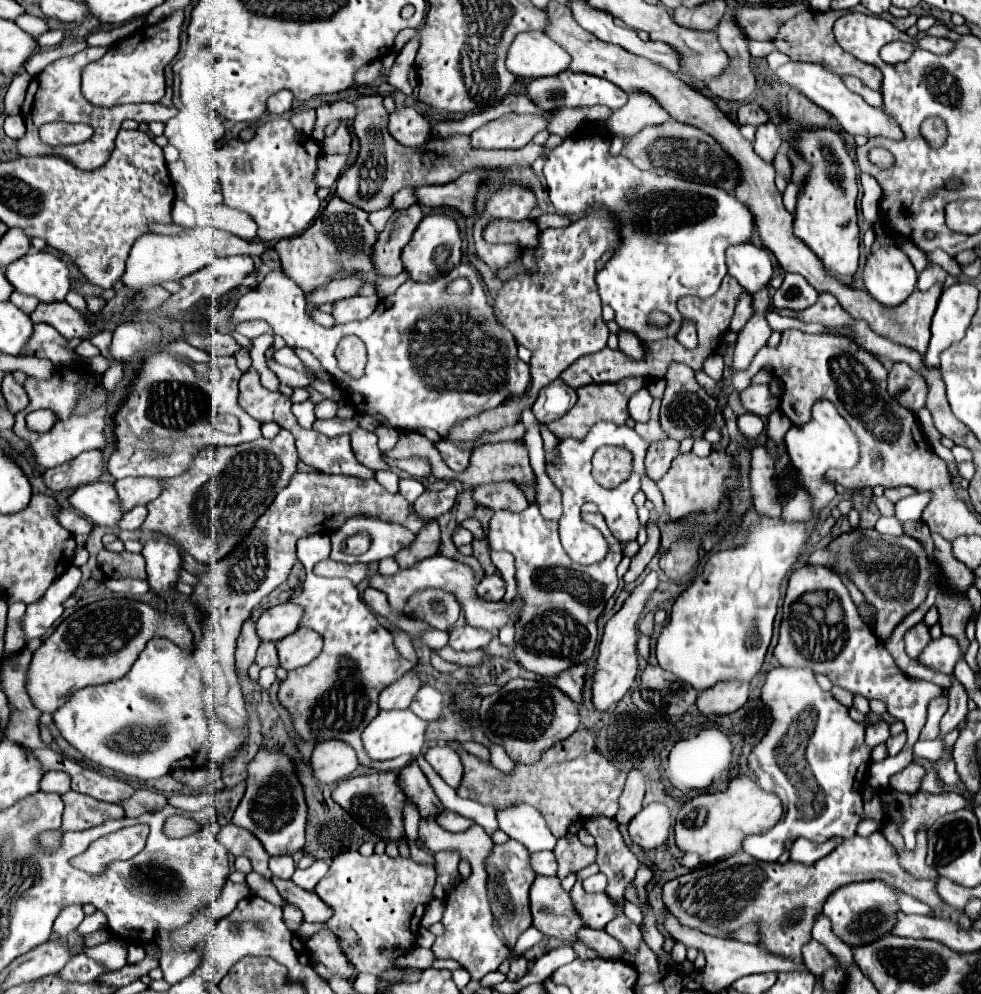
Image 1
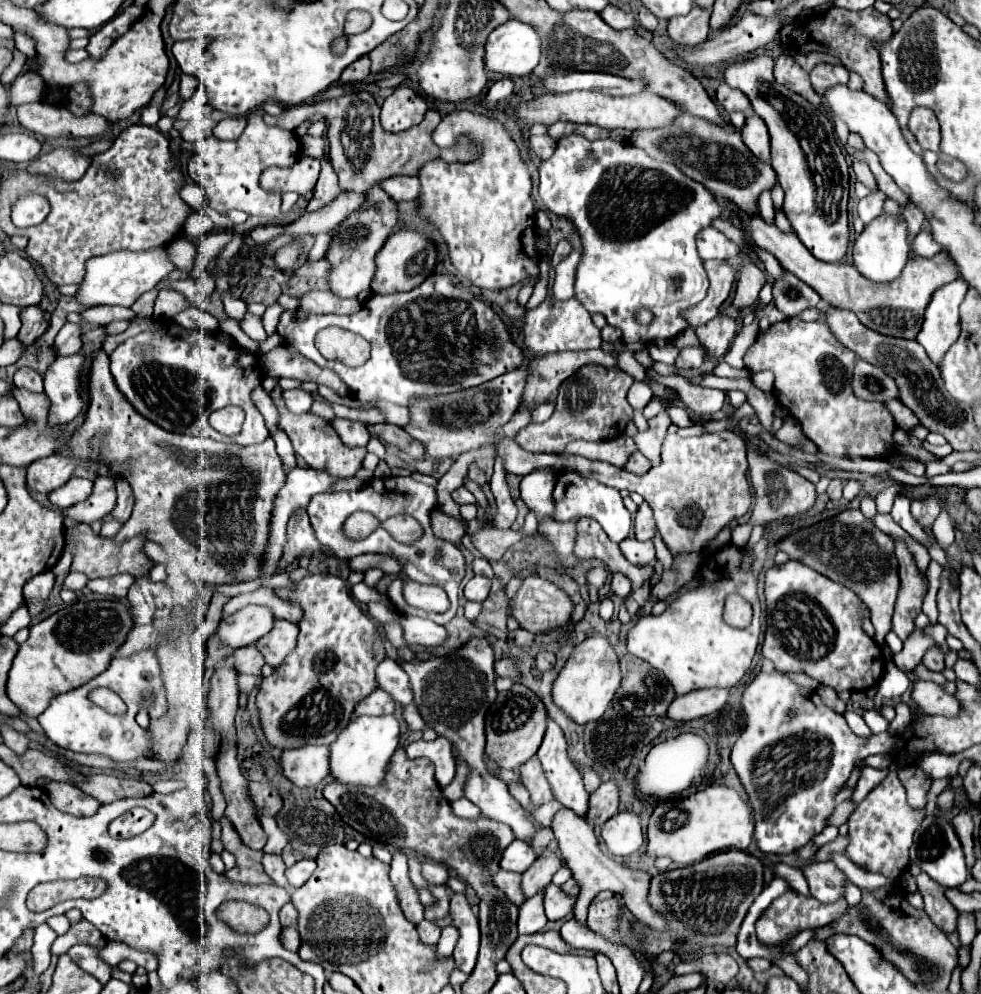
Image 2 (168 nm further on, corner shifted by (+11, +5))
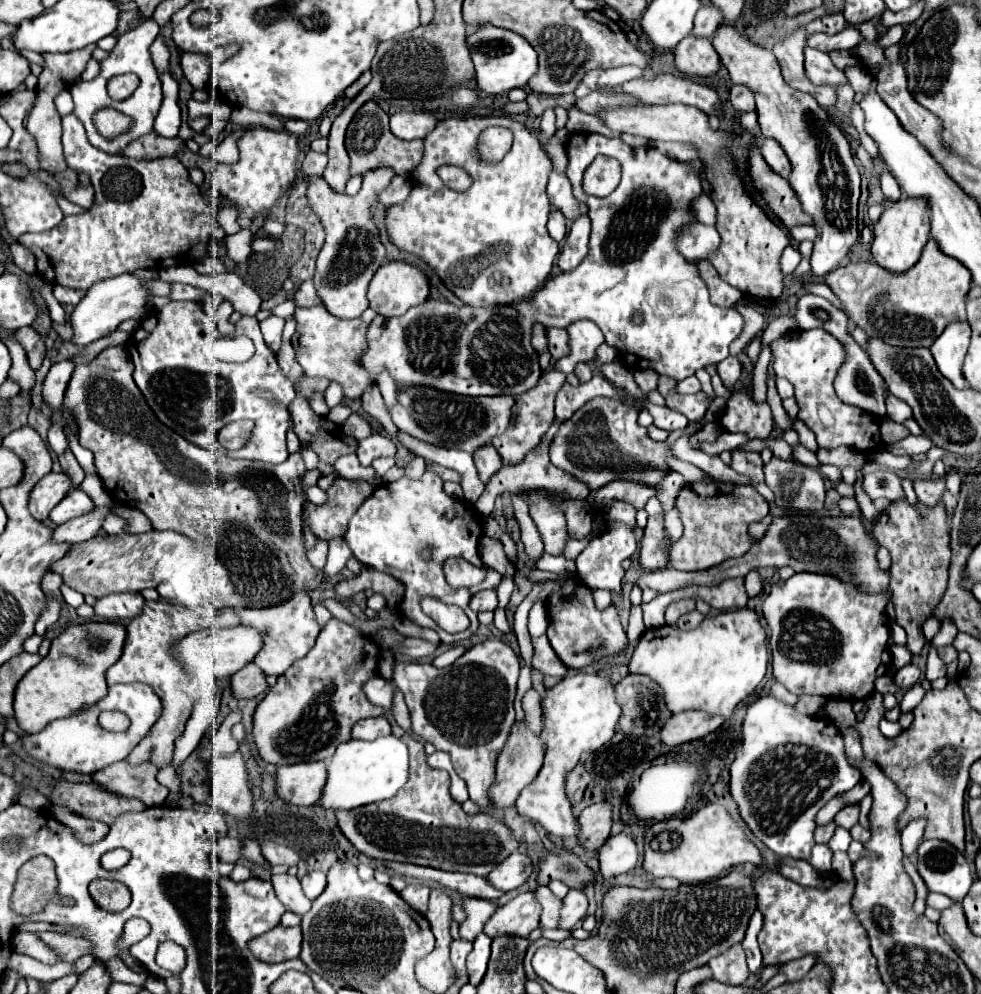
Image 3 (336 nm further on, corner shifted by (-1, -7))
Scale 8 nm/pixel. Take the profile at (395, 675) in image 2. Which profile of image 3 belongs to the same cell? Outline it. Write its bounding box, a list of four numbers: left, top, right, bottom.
[364,677,394,711]

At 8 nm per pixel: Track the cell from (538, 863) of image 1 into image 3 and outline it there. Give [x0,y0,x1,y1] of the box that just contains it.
[488,853,532,891]

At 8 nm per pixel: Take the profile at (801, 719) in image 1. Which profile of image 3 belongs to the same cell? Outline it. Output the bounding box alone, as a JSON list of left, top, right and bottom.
[730,695,860,859]

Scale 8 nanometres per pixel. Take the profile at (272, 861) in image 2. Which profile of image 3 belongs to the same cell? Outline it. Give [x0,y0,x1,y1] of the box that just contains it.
[272,873,310,913]

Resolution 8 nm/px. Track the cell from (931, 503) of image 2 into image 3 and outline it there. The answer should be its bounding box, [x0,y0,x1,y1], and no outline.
[914,479,946,507]

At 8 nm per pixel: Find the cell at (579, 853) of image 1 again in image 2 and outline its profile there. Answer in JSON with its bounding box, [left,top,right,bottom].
[522,853,560,899]

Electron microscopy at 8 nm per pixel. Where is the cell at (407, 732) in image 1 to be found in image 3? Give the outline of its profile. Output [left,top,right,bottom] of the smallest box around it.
[320,735,408,809]

